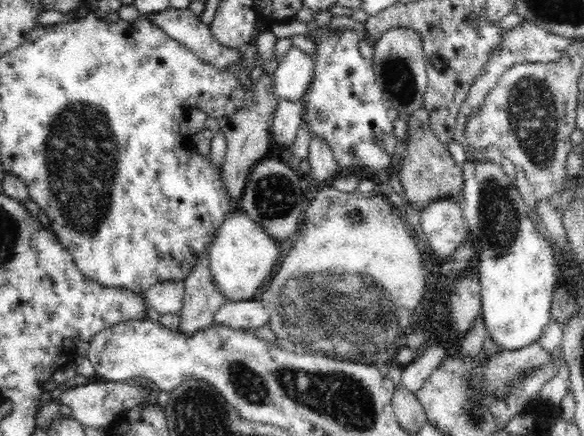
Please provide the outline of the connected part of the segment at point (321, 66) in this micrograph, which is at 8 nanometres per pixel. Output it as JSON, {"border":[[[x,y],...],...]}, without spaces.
{"border":[[[353,29],[335,34],[323,31],[320,35],[311,39],[317,52],[312,56],[311,82],[300,98],[304,106],[302,122],[308,126],[312,138],[320,138],[329,145],[339,169],[357,168],[383,174],[392,155],[383,150],[379,140],[385,134],[393,134],[393,124],[401,114],[376,83],[373,65],[361,55],[362,40]]]}

